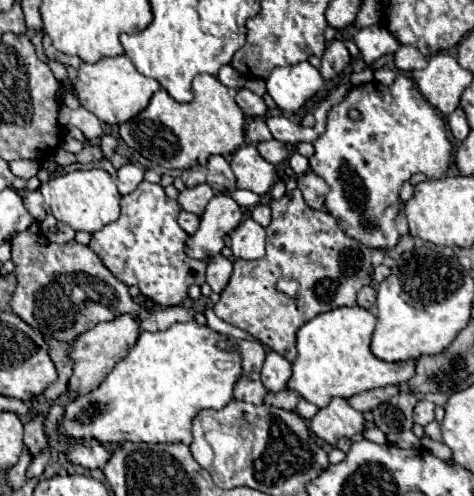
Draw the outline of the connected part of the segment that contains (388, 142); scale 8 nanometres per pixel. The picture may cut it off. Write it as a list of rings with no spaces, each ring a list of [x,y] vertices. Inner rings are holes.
[[[398,74],[392,86],[380,82],[368,82],[364,86],[352,88],[348,96],[328,112],[324,134],[314,140],[314,156],[310,158],[310,168],[326,180],[330,192],[326,196],[326,210],[338,220],[338,226],[352,238],[360,240],[370,248],[390,250],[398,244],[396,216],[400,212],[400,188],[412,174],[426,174],[428,178],[442,178],[450,166],[452,144],[446,136],[446,126],[438,116],[438,110],[422,96],[412,80]],[[356,108],[362,120],[350,120],[348,110]]]

